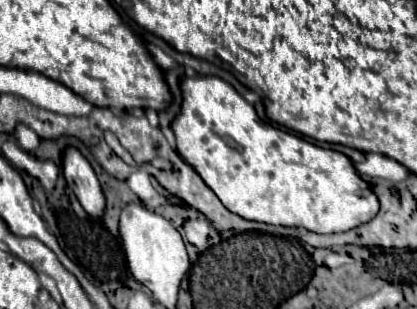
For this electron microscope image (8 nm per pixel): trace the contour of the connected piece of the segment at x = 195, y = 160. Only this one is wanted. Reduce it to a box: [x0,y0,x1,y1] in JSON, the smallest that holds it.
[170,77,380,233]

